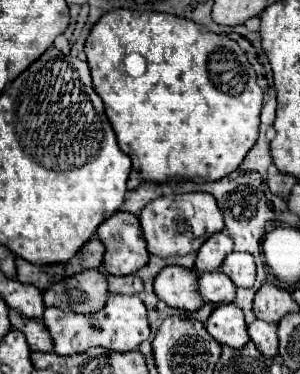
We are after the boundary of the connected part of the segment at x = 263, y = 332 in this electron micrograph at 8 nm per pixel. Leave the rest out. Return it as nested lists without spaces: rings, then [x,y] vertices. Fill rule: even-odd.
[[[256,319],[248,325],[248,335],[266,357],[274,357],[278,353],[276,323],[264,323],[264,321]]]

